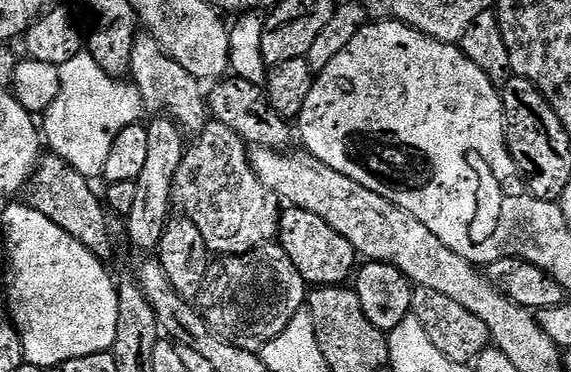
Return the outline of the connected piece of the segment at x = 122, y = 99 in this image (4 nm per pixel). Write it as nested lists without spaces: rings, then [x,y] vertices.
[[[86,52],[73,56],[73,60],[60,66],[59,75],[61,88],[57,92],[57,100],[53,100],[42,119],[42,137],[46,145],[47,142],[51,145],[50,153],[77,168],[81,176],[98,179],[121,128],[134,126],[142,119],[139,117],[144,117],[143,101],[130,81],[110,78],[101,72],[97,60]]]

